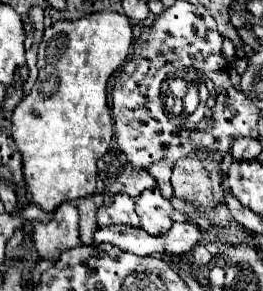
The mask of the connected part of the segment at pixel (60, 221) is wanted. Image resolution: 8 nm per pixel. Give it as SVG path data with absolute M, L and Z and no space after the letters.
M73 201L61 203L49 223L33 223L33 241L43 259L57 259L61 251L79 245L79 211Z

